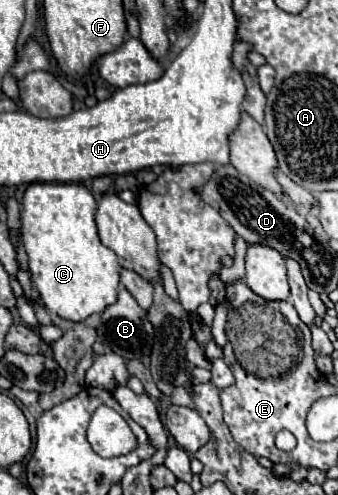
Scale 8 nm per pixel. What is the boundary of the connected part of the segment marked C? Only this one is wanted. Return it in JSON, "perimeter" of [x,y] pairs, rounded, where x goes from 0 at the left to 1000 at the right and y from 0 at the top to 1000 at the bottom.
{"perimeter":[[[92,370],[68,390],[62,414],[68,495],[86,515],[92,564],[127,616],[228,653],[346,608],[358,535],[287,475],[287,410],[269,386],[216,370]]]}

